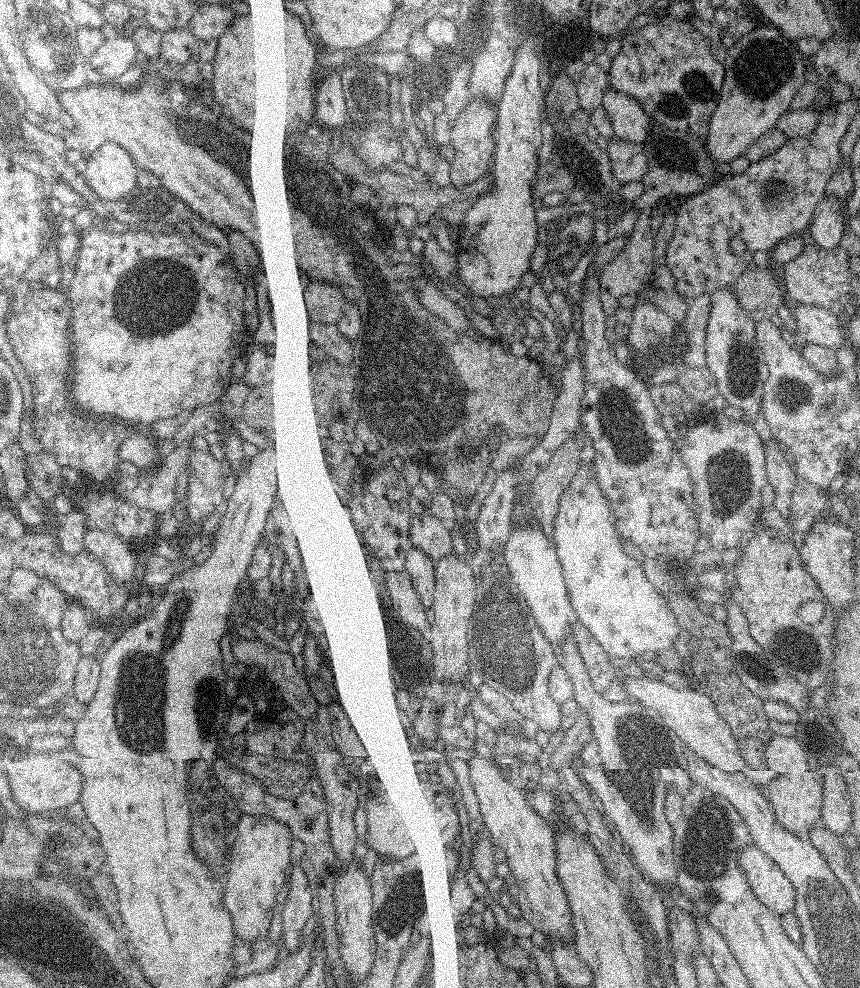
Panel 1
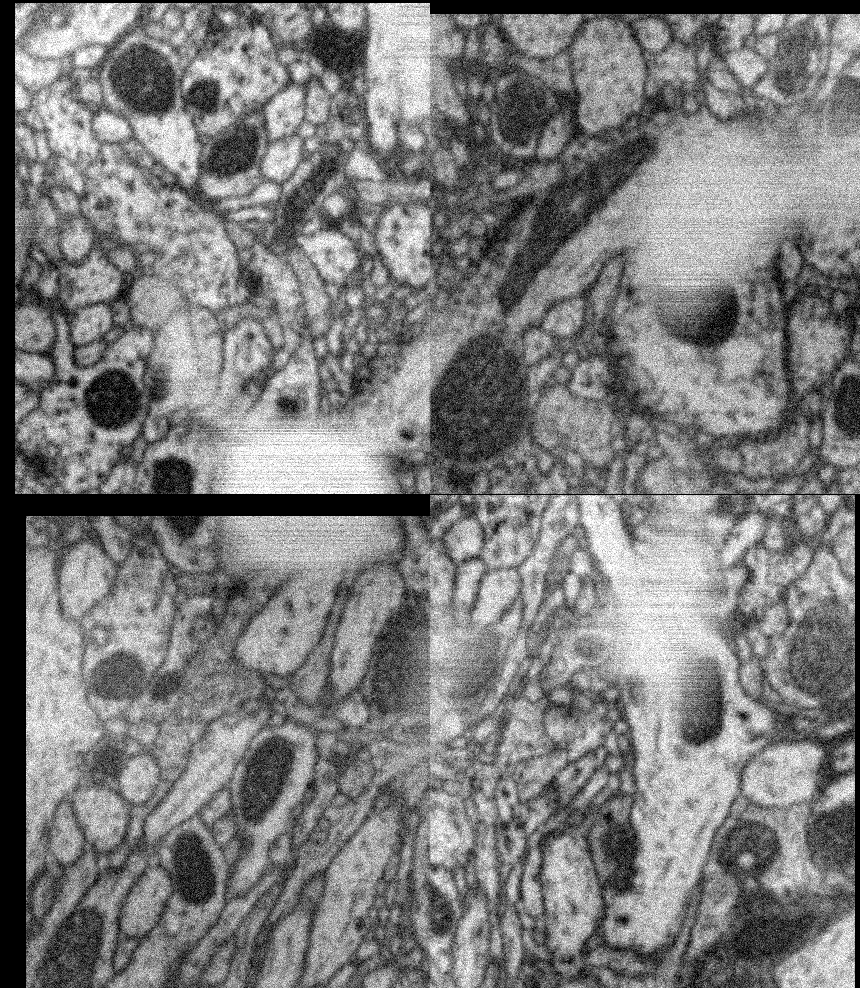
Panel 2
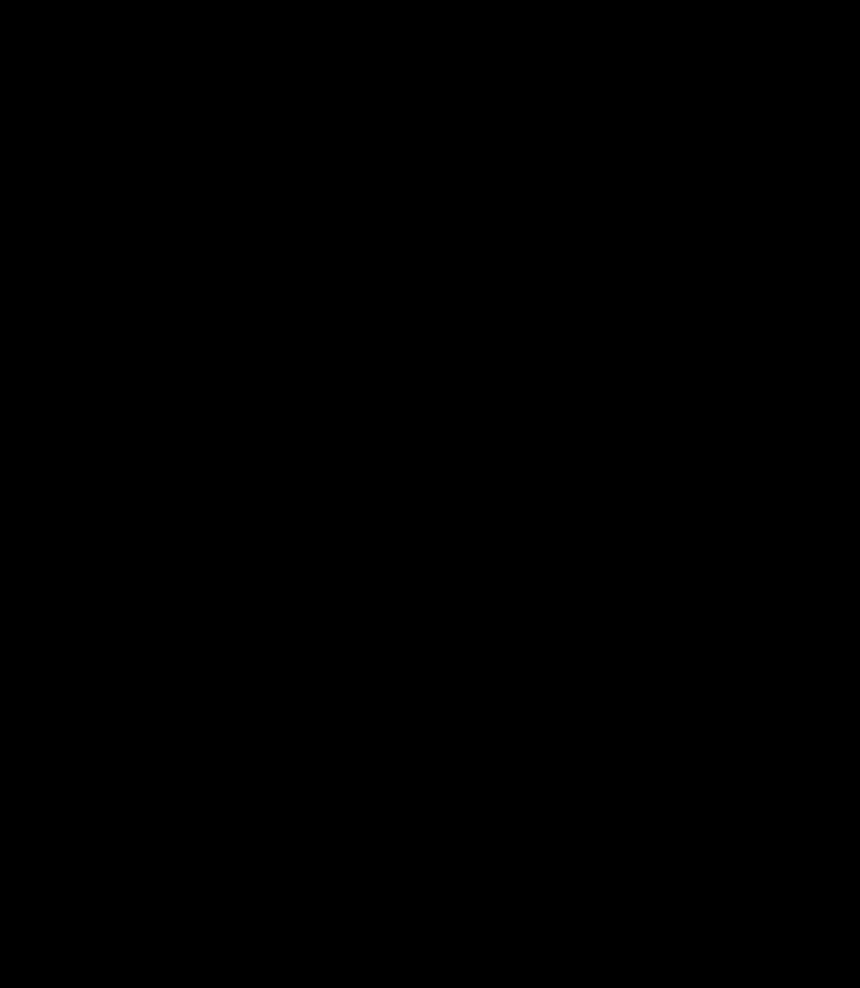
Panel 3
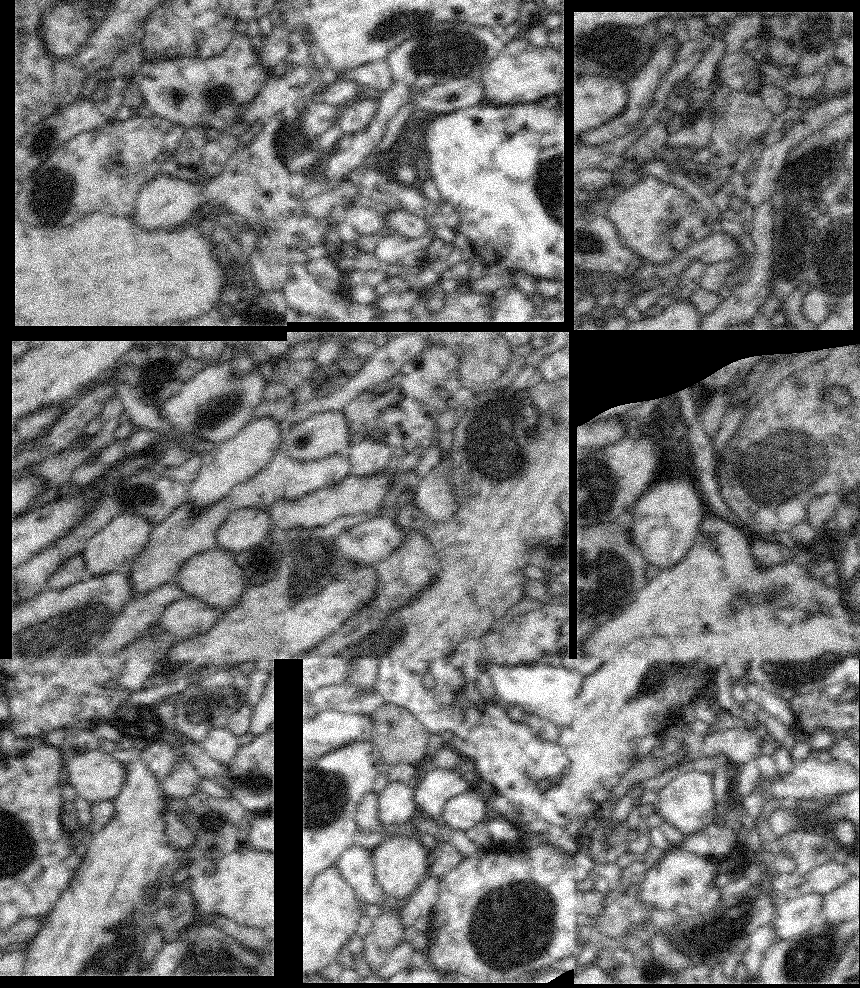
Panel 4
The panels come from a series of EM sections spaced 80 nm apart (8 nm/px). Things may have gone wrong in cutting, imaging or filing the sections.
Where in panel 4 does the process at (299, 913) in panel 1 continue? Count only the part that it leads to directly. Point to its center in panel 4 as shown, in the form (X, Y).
(639, 90)

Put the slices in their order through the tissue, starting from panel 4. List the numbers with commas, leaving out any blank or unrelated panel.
4, 2, 1

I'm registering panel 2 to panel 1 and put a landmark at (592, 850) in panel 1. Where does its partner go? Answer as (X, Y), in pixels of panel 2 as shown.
(298, 875)

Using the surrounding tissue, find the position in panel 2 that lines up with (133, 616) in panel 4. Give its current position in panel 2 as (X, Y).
(74, 893)

